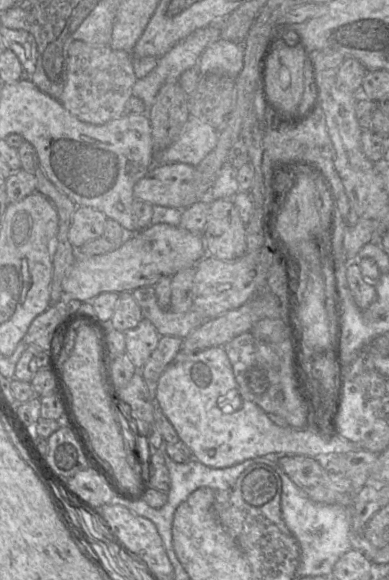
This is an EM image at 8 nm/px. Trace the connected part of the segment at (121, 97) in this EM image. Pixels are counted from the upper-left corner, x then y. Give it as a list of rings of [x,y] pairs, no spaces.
[[[74,41],[68,50],[66,84],[58,100],[78,120],[103,125],[125,114],[136,80],[131,52]]]

